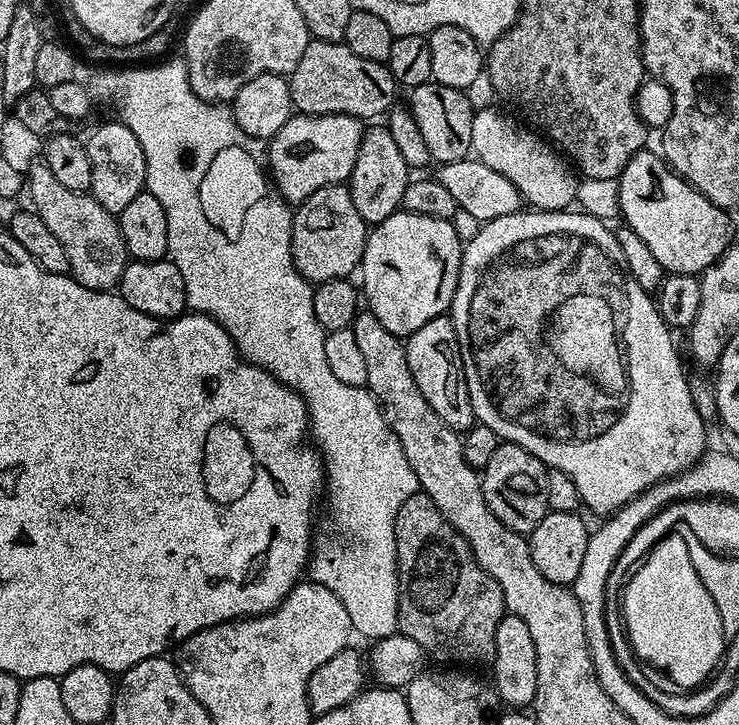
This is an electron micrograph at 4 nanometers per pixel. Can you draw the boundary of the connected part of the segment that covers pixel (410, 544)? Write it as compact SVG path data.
M423 490L416 492L410 498L406 498L406 502L402 502L402 506L398 510L394 534L396 535L396 569L398 570L398 618L396 619L396 626L399 635L414 638L414 642L418 642L418 646L422 646L425 657L432 659L433 656L434 659L441 660L444 663L441 665L444 666L491 665L496 653L494 638L498 634L498 622L506 614L506 609L498 582L494 582L494 578L490 578L490 574L486 574L486 570L482 570L482 566L478 566L466 538L462 538L462 534L458 534L458 530L454 530L454 526L450 526L450 522L442 514L442 510L438 510L438 506L434 506L432 499Z

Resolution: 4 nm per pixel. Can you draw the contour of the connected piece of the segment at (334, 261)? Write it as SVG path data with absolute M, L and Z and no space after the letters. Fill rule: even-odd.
M344 184L322 186L322 190L314 190L310 198L295 209L292 217L292 257L298 274L302 274L313 285L327 280L342 280L351 277L359 269L360 259L364 257L364 247L368 241L370 228L365 224L362 214L358 214L354 206L354 198L350 198Z

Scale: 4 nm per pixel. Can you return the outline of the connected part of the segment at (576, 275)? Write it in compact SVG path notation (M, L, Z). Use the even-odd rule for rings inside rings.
M521 210L506 214L505 217L483 221L478 234L464 244L450 319L458 334L470 406L477 421L490 426L490 430L494 430L501 441L522 446L549 469L557 468L562 470L562 474L570 474L574 486L578 486L581 505L604 518L617 512L623 504L631 502L652 484L685 472L704 455L704 443L708 436L704 433L706 423L698 416L694 402L691 401L689 377L684 374L684 368L676 357L673 333L657 310L655 299L649 292L642 290L642 286L638 286L638 282L634 282L634 278L628 273L626 258L622 258L622 246L618 246L615 231L611 227L608 229L601 217L589 215L583 210L572 211Z

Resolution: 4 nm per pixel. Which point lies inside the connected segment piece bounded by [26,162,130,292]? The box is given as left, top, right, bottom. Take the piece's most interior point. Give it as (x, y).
(92, 237)

